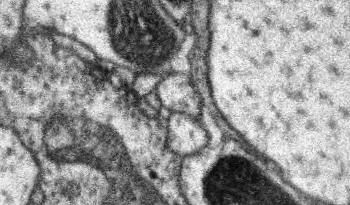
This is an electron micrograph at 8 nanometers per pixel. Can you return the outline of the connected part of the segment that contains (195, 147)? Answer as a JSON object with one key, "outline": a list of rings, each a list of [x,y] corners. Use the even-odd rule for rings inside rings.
{"outline":[[[173,112],[168,119],[169,148],[181,157],[197,154],[209,143],[209,133],[199,118]]]}

